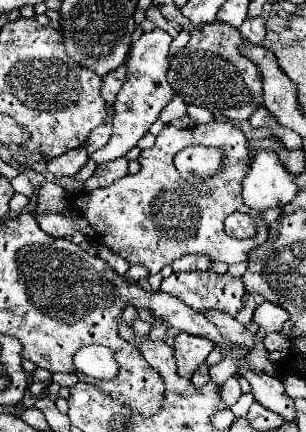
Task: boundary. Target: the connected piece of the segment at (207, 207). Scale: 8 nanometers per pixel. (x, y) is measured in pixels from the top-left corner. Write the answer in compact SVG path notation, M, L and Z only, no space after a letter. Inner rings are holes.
M212 121L188 129L164 125L160 135L156 137L156 145L140 153L140 165L142 167L136 175L126 175L108 187L100 187L92 193L86 191L78 195L78 199L74 199L72 203L72 211L68 211L66 215L46 215L38 211L32 211L32 215L36 217L40 229L48 235L72 237L74 231L70 233L70 219L76 221L78 213L88 221L102 245L110 247L128 263L140 263L148 267L150 273L158 273L164 265L170 265L174 259L186 253L204 253L212 261L240 263L248 259L250 249L262 245L268 239L268 223L264 219L258 221L258 233L252 239L230 239L224 233L224 219L230 213L242 211L256 217L254 213L250 213L252 209L246 207L242 199L242 181L250 169L250 147L248 139L234 123ZM192 145L220 147L224 151L222 168L213 176L205 178L207 186L212 191L208 197L198 195L194 187L180 179L172 165L174 155Z

